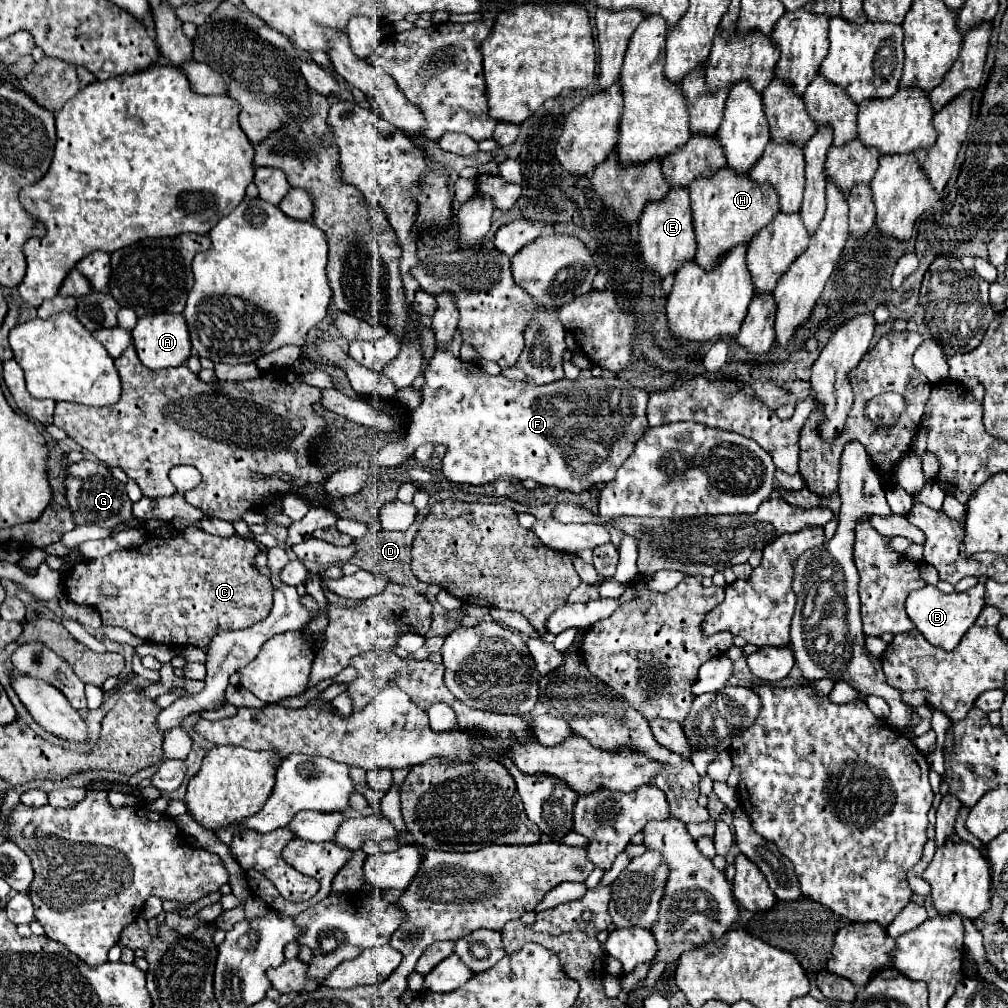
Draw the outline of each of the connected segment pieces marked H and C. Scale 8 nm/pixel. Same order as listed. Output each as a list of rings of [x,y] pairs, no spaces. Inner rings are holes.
[[[729,165],[719,167],[709,177],[697,177],[691,185],[691,211],[697,235],[697,255],[695,261],[701,267],[715,267],[719,257],[723,257],[731,247],[739,243],[749,243],[753,235],[769,221],[779,209],[779,199],[775,187],[769,183],[755,183],[749,173],[737,173]]]
[[[191,525],[183,531],[171,529],[165,535],[153,533],[137,549],[121,549],[95,561],[81,561],[71,569],[63,585],[67,597],[73,603],[95,607],[101,615],[103,625],[123,627],[135,637],[149,643],[159,643],[175,649],[183,645],[195,645],[199,649],[207,649],[217,631],[247,629],[269,615],[273,606],[273,583],[269,577],[261,575],[255,567],[255,555],[259,551],[261,549],[253,539],[243,539],[239,535],[217,537]],[[105,583],[115,585],[119,595],[117,597],[103,595],[101,585]]]

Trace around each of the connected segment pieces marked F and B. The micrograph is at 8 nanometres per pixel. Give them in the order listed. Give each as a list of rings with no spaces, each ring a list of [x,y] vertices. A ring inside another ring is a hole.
[[[437,349],[431,357],[425,373],[423,403],[411,411],[411,425],[407,429],[405,447],[387,445],[377,453],[377,463],[381,467],[399,465],[409,453],[413,453],[423,443],[445,443],[447,453],[443,457],[443,475],[455,483],[483,485],[503,477],[515,479],[535,479],[545,487],[555,487],[559,491],[575,493],[577,497],[589,489],[589,485],[609,483],[621,463],[633,453],[635,443],[649,429],[647,421],[647,391],[639,387],[609,387],[605,377],[589,379],[561,379],[557,383],[541,385],[509,379],[505,375],[489,375],[477,363],[465,363],[453,357],[449,351]]]
[[[977,583],[975,587],[971,587],[965,593],[941,593],[935,585],[925,585],[923,589],[911,591],[907,597],[907,615],[909,619],[915,623],[915,627],[925,635],[925,639],[935,645],[935,647],[943,647],[947,651],[953,651],[959,641],[963,639],[963,635],[967,633],[967,629],[975,623],[975,619],[979,617],[979,613],[985,607],[983,601],[985,595],[985,585]]]

